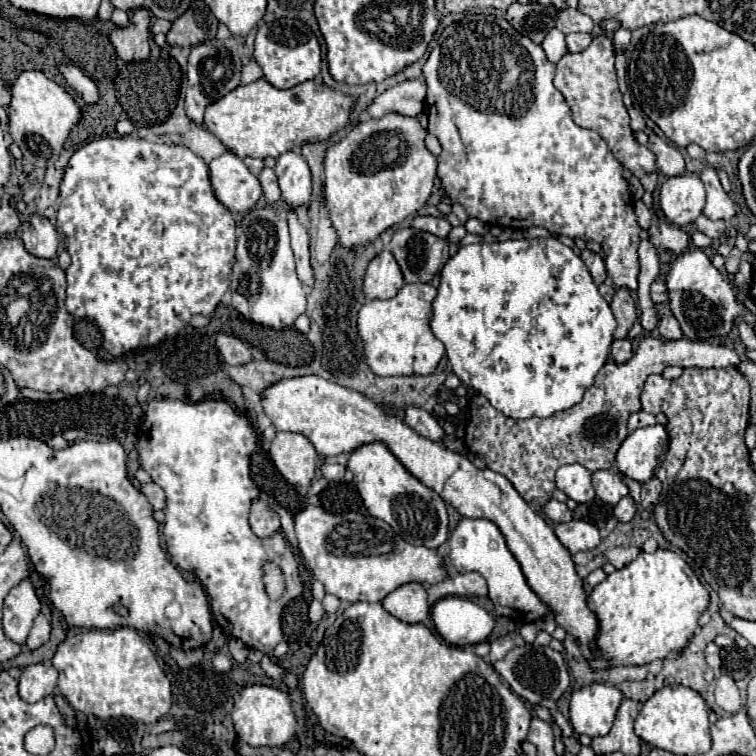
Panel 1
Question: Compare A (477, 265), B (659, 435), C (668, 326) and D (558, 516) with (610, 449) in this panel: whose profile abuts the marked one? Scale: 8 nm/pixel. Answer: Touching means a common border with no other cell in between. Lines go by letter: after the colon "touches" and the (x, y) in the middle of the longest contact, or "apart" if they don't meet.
A: touches (541, 416)
B: touches (618, 449)
C: touches (672, 339)
D: touches (545, 502)

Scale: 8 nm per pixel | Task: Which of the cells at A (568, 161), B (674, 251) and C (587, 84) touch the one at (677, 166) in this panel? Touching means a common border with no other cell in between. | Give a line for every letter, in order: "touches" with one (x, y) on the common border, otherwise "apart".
A: apart
B: apart
C: touches (655, 157)

